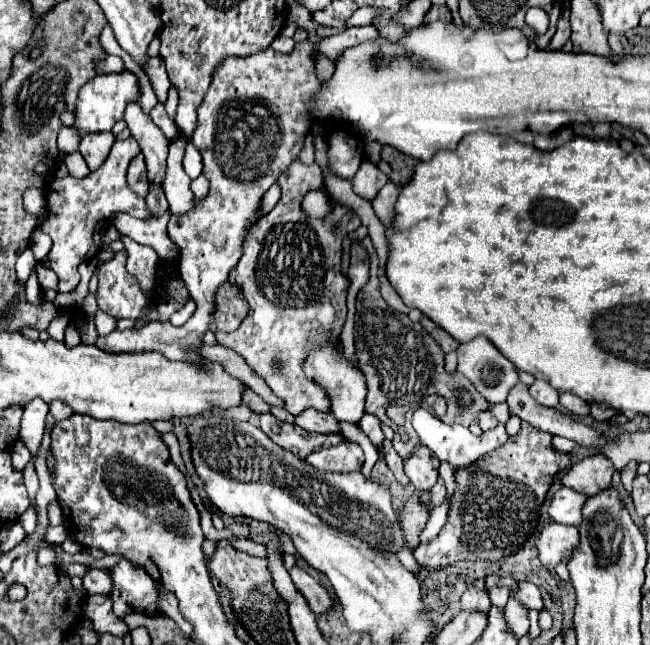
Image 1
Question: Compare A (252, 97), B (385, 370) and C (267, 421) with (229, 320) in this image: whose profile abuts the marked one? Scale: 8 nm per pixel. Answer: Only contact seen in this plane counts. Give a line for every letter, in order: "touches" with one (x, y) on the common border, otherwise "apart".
A: touches (214, 299)
B: apart
C: apart

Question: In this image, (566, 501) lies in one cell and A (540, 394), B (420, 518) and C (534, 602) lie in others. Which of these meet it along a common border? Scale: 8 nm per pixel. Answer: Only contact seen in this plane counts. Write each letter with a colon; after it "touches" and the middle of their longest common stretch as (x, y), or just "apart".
A: apart
B: apart
C: apart

